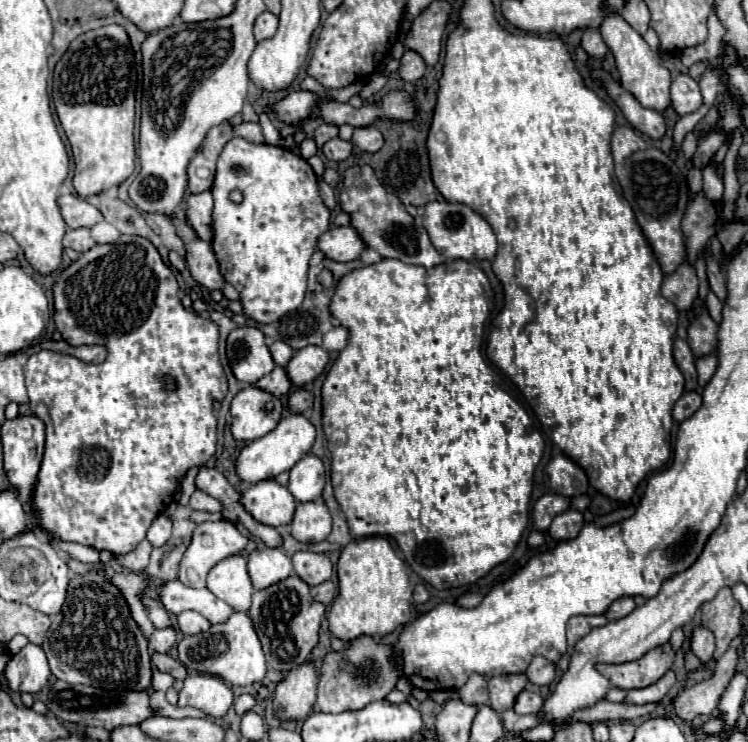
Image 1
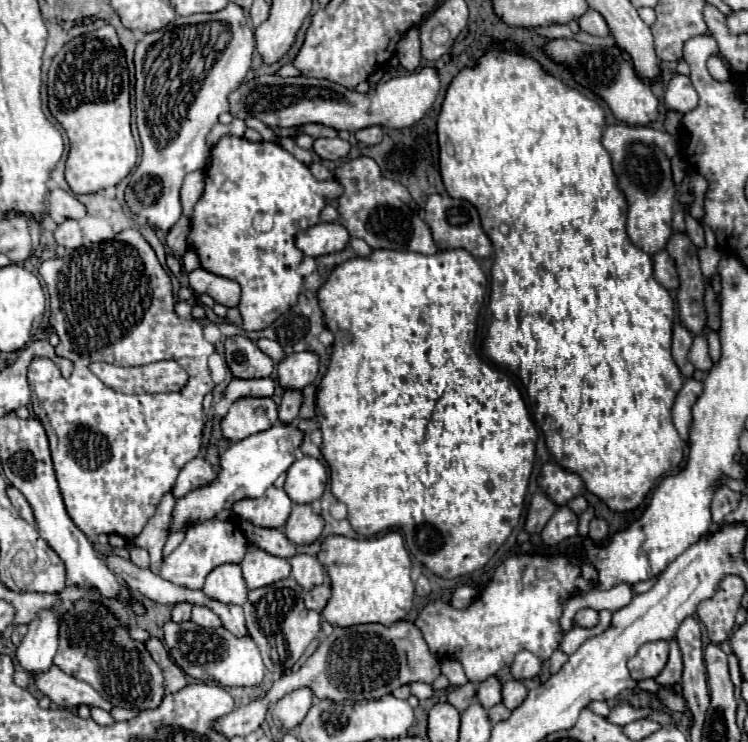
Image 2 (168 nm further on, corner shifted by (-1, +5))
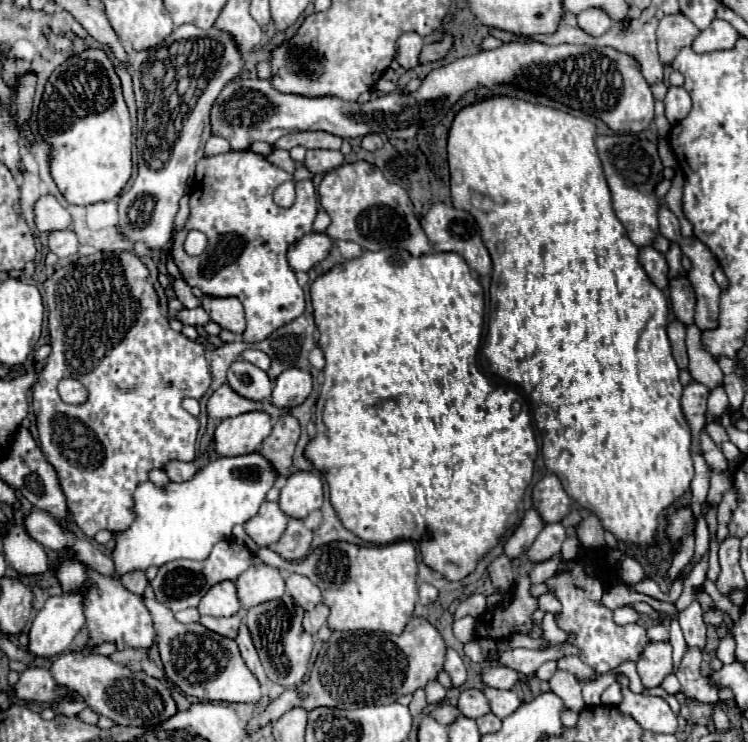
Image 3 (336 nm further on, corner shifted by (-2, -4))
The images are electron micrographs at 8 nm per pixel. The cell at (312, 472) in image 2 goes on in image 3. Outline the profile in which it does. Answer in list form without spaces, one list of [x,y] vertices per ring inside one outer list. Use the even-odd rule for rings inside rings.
[[[297,471],[287,477],[281,489],[279,507],[287,517],[305,519],[323,503],[323,483],[315,473]]]

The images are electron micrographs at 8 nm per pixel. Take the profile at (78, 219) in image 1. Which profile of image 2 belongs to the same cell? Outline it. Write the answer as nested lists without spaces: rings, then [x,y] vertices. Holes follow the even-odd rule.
[[[56,188],[50,192],[50,198],[48,198],[48,214],[56,224],[62,224],[68,218],[74,218],[74,220],[84,218],[86,206],[72,192],[64,192]]]

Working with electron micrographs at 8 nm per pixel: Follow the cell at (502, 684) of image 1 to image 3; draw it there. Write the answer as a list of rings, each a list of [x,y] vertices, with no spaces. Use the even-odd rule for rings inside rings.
[[[479,689],[461,691],[457,707],[459,707],[459,713],[469,717],[469,719],[477,719],[477,717],[489,713],[489,703],[487,703],[485,695]]]

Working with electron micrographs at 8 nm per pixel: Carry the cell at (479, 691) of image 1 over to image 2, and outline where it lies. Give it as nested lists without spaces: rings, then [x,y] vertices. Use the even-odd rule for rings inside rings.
[[[466,682],[464,686],[458,686],[448,694],[448,702],[456,706],[460,712],[466,710],[474,698],[476,698],[476,686],[472,682]]]

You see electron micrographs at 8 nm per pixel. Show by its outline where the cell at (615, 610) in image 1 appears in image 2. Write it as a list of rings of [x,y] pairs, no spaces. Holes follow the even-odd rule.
[[[616,584],[610,590],[592,590],[584,596],[574,596],[570,598],[570,606],[564,610],[560,618],[560,628],[562,632],[568,632],[572,628],[572,618],[578,610],[582,608],[594,608],[594,610],[610,610],[616,612],[624,608],[632,600],[632,588],[628,584]]]

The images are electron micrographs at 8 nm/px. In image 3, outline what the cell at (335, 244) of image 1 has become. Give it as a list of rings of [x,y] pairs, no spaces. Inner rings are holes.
[[[307,233],[297,243],[293,243],[287,251],[287,261],[291,269],[297,271],[309,271],[315,263],[327,257],[331,249],[331,239],[325,233]]]

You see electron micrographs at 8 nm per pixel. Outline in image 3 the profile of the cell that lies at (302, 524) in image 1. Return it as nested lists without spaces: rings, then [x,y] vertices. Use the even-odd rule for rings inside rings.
[[[289,519],[287,529],[285,529],[283,537],[275,543],[273,551],[279,553],[287,561],[299,561],[307,555],[311,539],[313,539],[313,533],[311,533],[311,529],[307,529],[303,525],[303,521]]]

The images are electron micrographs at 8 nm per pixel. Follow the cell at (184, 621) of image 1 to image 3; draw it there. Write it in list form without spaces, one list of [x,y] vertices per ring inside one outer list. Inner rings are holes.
[[[239,609],[235,615],[225,617],[225,619],[219,619],[219,617],[201,617],[201,623],[207,629],[211,629],[211,631],[223,635],[223,637],[231,637],[231,639],[235,639],[235,635],[239,633],[239,623],[243,623],[243,621],[245,621],[245,609]]]

